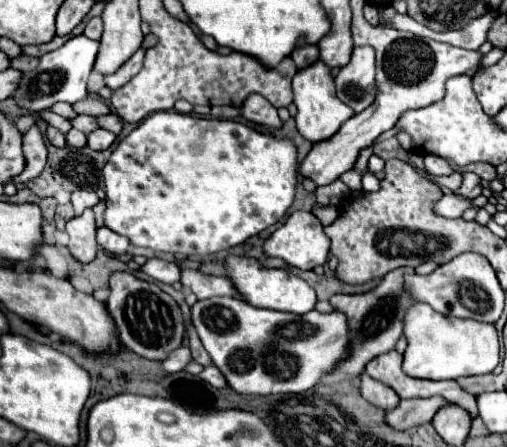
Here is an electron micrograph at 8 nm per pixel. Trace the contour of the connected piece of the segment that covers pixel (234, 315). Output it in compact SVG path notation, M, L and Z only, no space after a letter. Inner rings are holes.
M209 297L203 301L197 301L191 307L191 321L195 325L195 331L211 355L213 363L219 367L219 371L225 375L227 383L243 395L277 395L277 393L301 393L311 389L323 373L329 373L337 361L341 361L347 355L347 319L343 313L317 313L309 311L305 315L293 315L293 313L281 313L281 311L269 311L251 307L239 297ZM247 353L249 359L243 359L241 355Z

